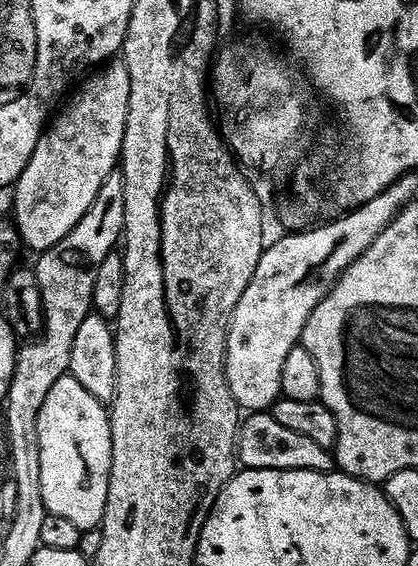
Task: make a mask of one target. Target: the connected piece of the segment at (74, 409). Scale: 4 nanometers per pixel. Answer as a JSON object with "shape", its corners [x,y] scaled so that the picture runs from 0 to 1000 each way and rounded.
{"shape":[[[156,663],[120,684],[100,726],[91,726],[91,811],[96,813],[96,852],[105,892],[115,905],[151,910],[196,938],[227,936],[249,917],[254,875],[263,853],[268,816],[268,770],[258,746],[261,724],[251,710],[225,705],[187,670]]]}

